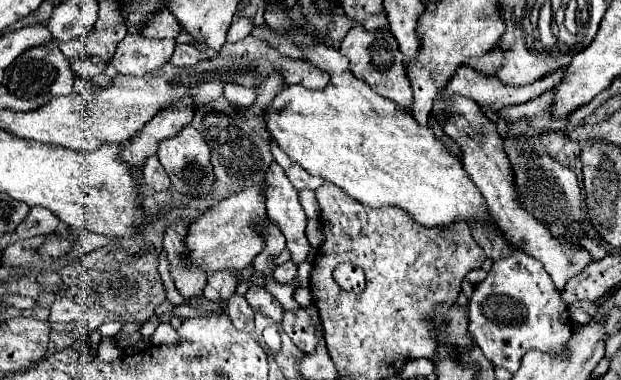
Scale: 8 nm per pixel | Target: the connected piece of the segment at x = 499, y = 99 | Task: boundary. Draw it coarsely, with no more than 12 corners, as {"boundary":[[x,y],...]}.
{"boundary":[[475,68],[455,70],[445,94],[463,94],[497,112],[563,82],[567,68],[525,84],[503,84]]}

